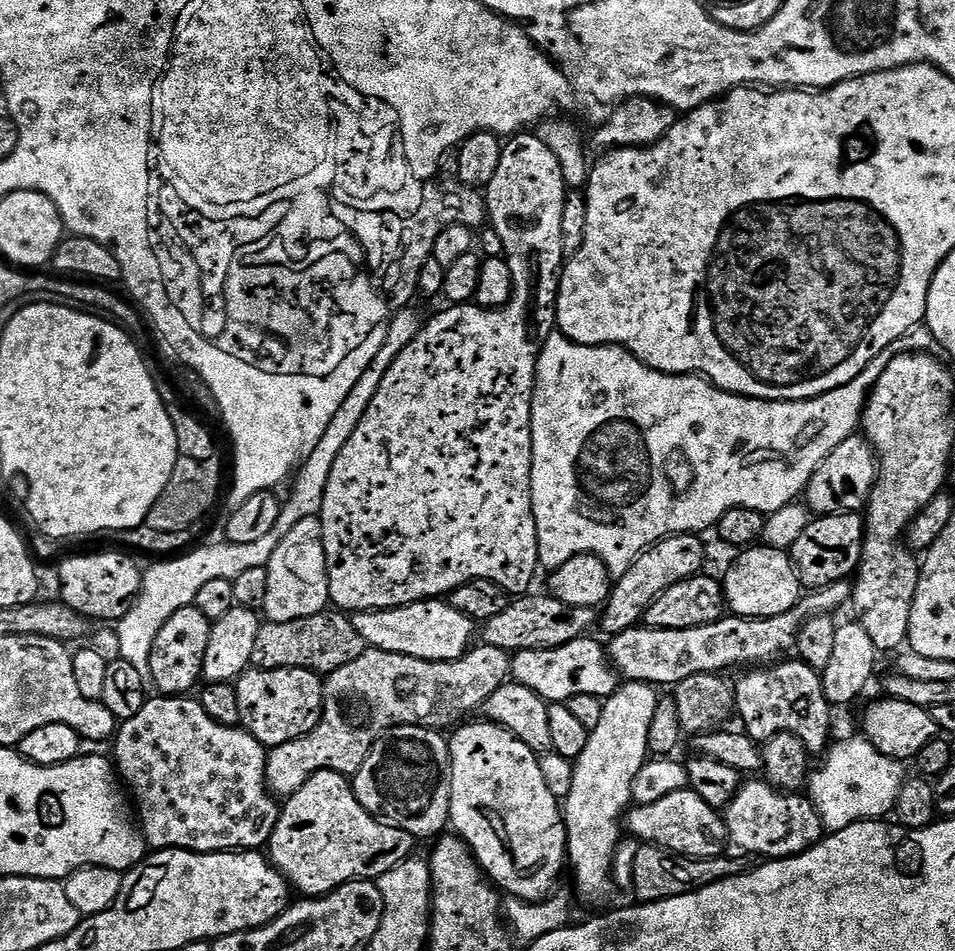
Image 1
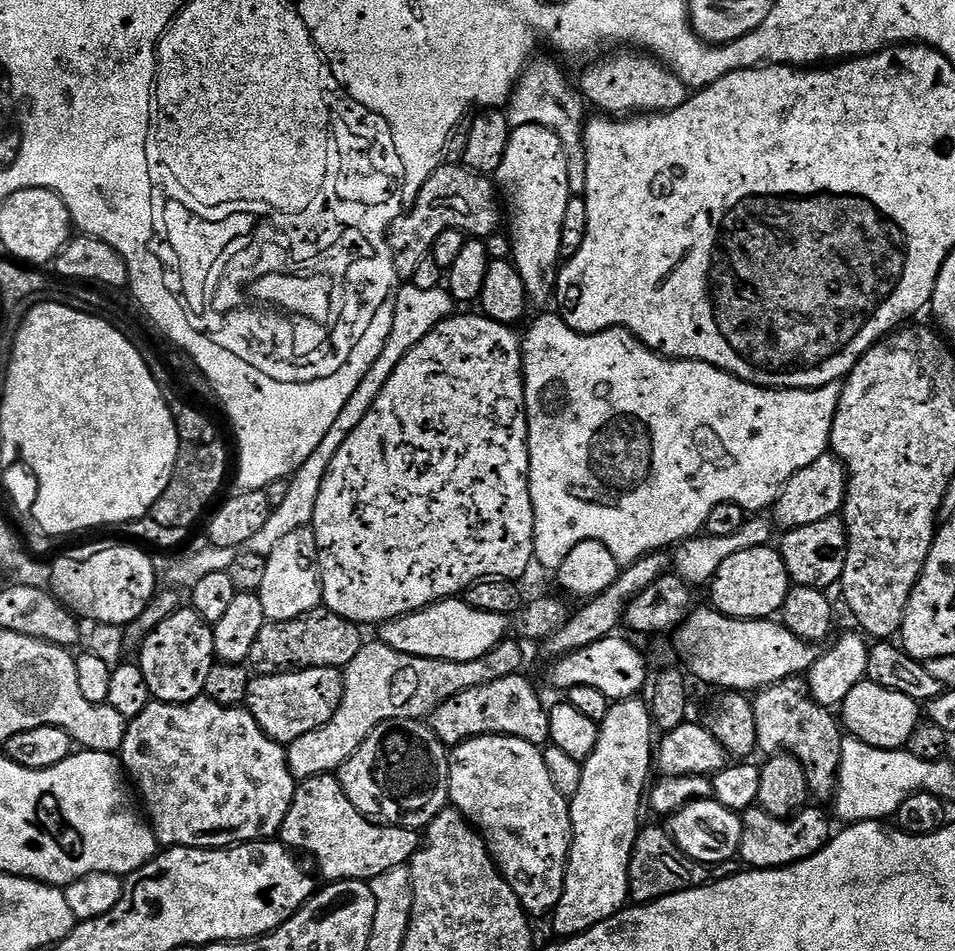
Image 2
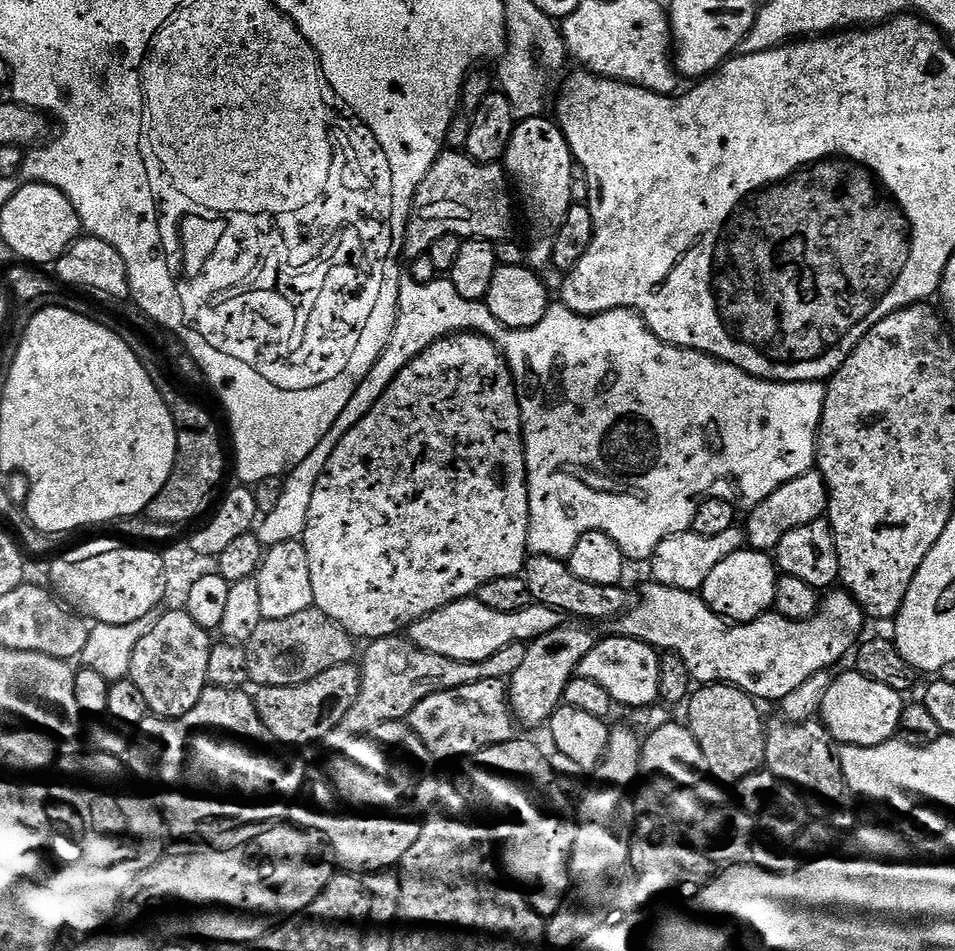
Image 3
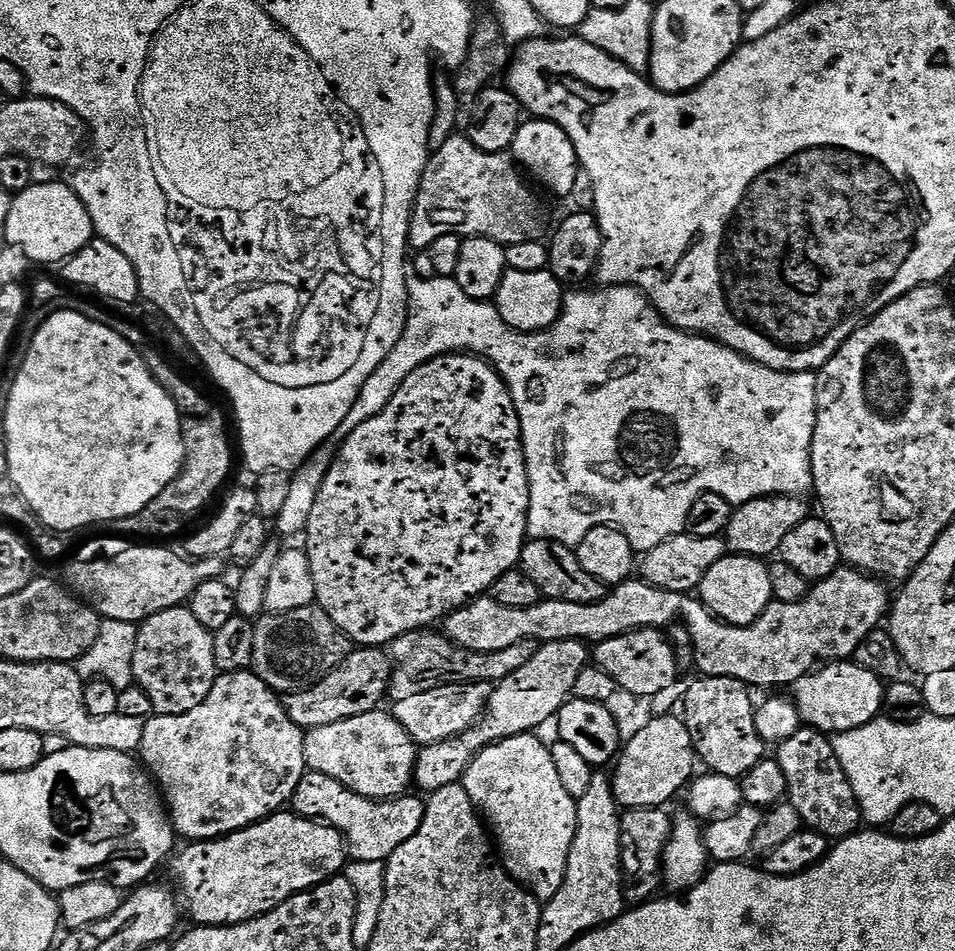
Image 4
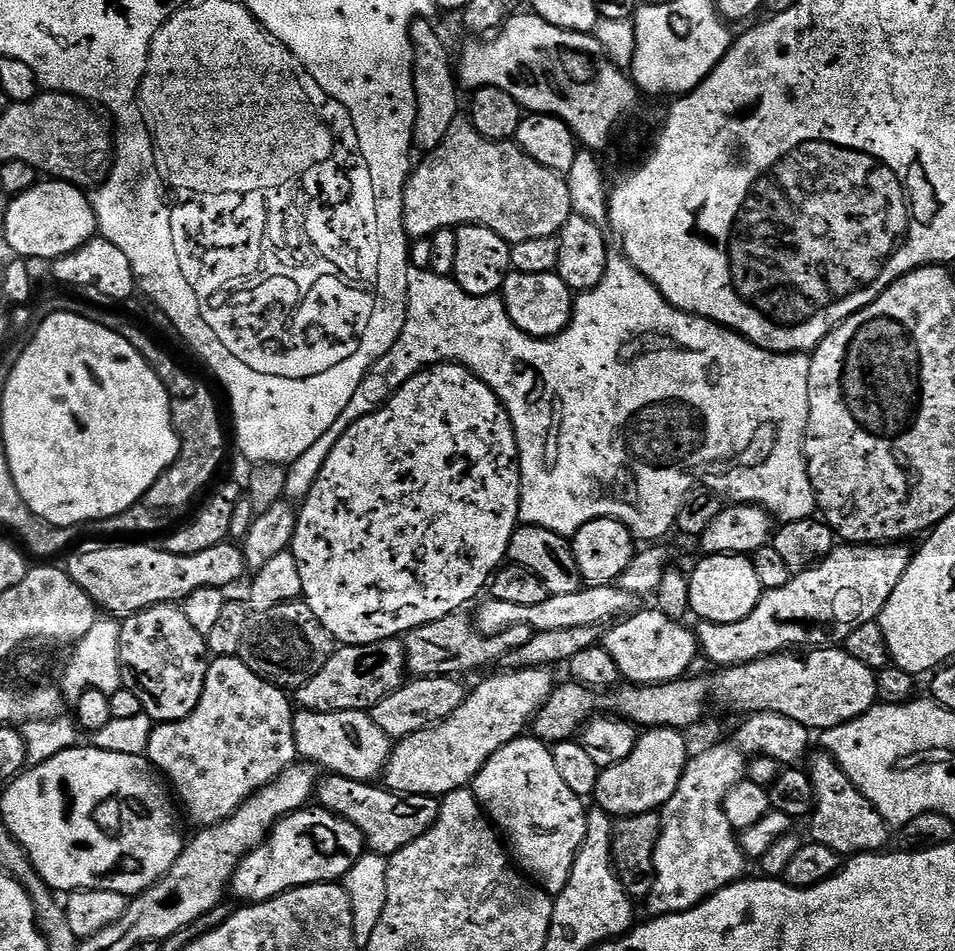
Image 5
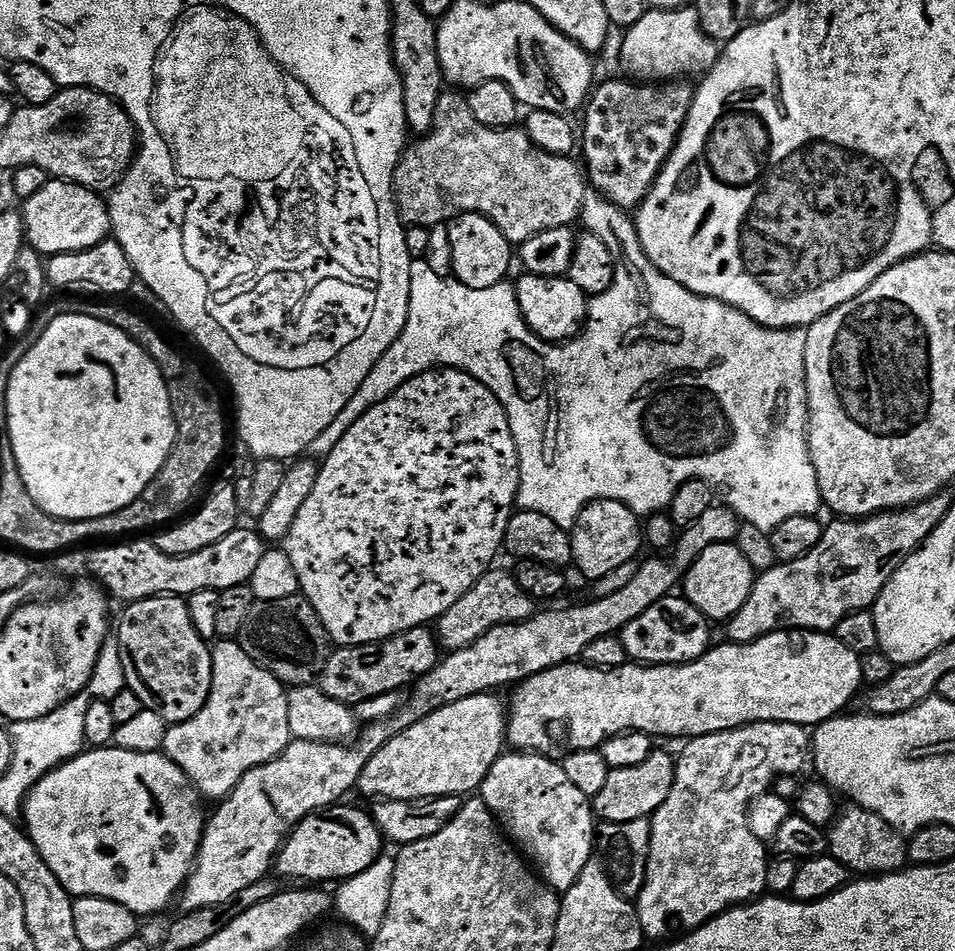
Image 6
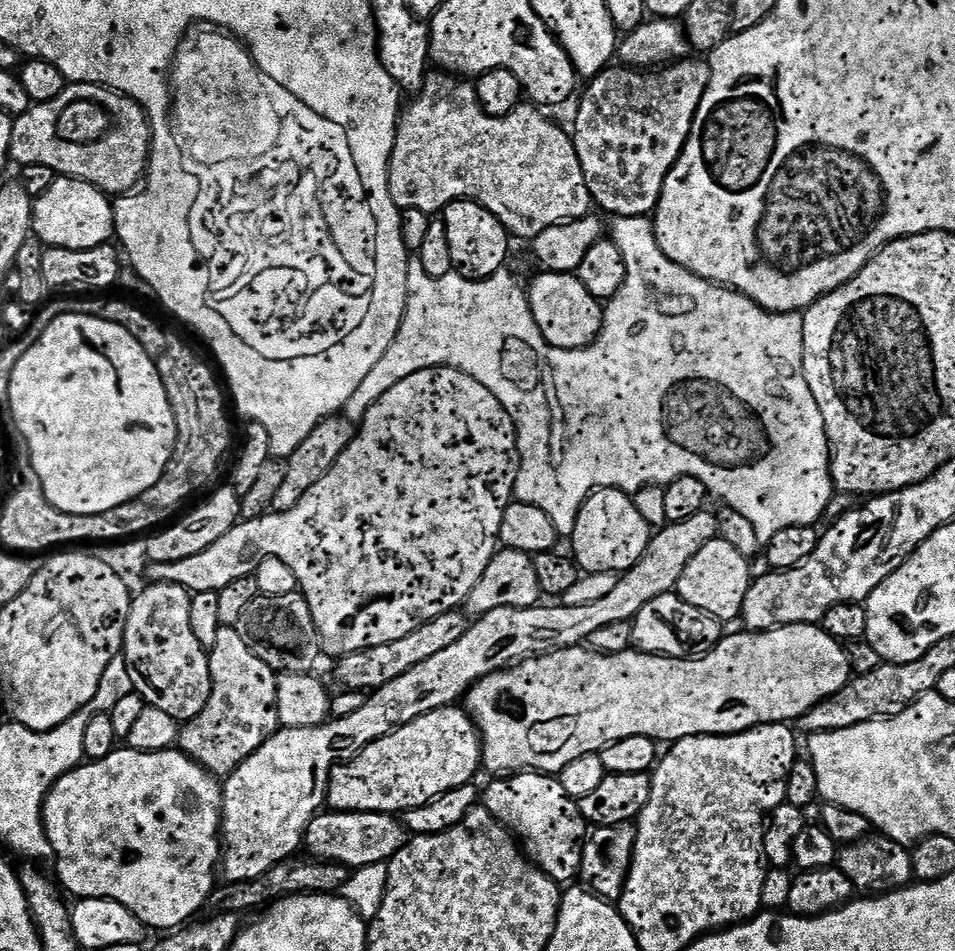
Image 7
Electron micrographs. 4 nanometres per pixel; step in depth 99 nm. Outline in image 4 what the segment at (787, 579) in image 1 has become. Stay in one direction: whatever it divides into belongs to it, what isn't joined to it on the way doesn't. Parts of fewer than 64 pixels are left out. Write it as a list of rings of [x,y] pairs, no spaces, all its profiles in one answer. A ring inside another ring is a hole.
[[[721,555],[706,570],[698,583],[698,599],[716,619],[725,624],[753,624],[774,600],[768,564],[755,556],[727,555]]]

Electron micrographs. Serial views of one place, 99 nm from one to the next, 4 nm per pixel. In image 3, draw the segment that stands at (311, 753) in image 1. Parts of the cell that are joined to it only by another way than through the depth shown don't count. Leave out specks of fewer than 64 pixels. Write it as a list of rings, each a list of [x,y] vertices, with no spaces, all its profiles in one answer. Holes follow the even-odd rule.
[[[400,634],[373,640],[367,647],[368,649],[365,652],[363,649],[362,652],[364,664],[359,665],[358,698],[354,706],[350,706],[346,718],[338,722],[338,726],[327,738],[327,747],[336,748],[332,750],[343,749],[344,745],[352,739],[369,733],[377,725],[384,724],[387,720],[404,720],[410,714],[410,710],[414,710],[414,706],[418,706],[418,702],[422,702],[422,698],[426,698],[432,692],[450,690],[454,686],[478,682],[479,679],[511,678],[514,670],[522,666],[522,661],[525,660],[528,653],[524,644],[511,644],[482,662],[467,664],[427,652]]]

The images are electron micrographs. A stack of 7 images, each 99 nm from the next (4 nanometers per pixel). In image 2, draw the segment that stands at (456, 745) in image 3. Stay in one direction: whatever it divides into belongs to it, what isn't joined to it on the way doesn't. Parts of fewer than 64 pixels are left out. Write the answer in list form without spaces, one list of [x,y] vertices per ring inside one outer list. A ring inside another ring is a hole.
[[[519,672],[454,694],[454,698],[432,711],[430,727],[445,746],[465,744],[478,736],[499,735],[516,736],[530,742],[534,748],[540,748],[551,741],[548,713],[531,682]]]

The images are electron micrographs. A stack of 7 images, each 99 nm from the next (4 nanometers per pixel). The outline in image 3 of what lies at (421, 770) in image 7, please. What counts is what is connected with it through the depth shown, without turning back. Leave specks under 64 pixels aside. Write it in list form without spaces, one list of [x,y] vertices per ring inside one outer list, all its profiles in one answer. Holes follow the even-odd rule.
[[[564,622],[550,634],[539,636],[539,638],[527,645],[528,653],[525,660],[522,661],[522,666],[518,666],[518,670],[514,670],[514,674],[510,678],[511,708],[515,719],[519,723],[521,720],[524,724],[540,724],[540,726],[544,726],[551,720],[557,708],[560,707],[564,699],[566,686],[572,681],[574,673],[579,669],[582,658],[586,654],[590,654],[590,650],[596,645],[597,633],[592,633],[588,628],[591,627],[580,622]]]

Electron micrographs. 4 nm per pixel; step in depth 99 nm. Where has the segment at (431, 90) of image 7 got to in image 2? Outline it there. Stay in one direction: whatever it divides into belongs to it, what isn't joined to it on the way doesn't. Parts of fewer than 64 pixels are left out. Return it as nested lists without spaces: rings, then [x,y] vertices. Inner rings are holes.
[[[441,163],[418,189],[413,209],[403,218],[395,218],[393,221],[393,238],[390,243],[396,251],[395,272],[397,279],[404,282],[412,278],[417,264],[431,253],[435,239],[443,231],[458,229],[469,237],[485,238],[495,233],[502,224],[498,192],[487,175],[471,172],[460,164]]]

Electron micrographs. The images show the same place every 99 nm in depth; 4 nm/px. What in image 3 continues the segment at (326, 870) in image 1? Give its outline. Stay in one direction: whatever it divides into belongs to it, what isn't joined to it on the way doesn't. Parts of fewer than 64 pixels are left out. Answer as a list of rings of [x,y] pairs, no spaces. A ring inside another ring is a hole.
[[[331,783],[311,784],[307,785],[302,799],[293,803],[290,809],[291,823],[305,833],[317,832],[332,847],[337,860],[335,863],[344,867],[341,869],[352,874],[371,874],[395,869],[406,850],[410,850],[410,846],[418,842],[421,826],[419,819],[397,818],[392,814],[355,816],[352,812],[339,812],[336,809],[338,793]]]

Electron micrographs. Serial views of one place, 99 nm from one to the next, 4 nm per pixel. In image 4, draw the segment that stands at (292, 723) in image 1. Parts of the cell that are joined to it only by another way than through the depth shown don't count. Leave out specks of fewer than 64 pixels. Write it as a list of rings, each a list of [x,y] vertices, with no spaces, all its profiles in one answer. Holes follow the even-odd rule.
[[[360,646],[355,650],[357,652],[350,653],[348,657],[345,655],[337,668],[329,667],[321,680],[313,679],[309,688],[300,688],[288,697],[283,697],[284,708],[300,728],[307,730],[318,726],[330,726],[330,722],[342,722],[358,714],[375,712],[381,707],[380,699],[388,688],[388,682],[390,686],[393,661],[389,653],[380,646]]]

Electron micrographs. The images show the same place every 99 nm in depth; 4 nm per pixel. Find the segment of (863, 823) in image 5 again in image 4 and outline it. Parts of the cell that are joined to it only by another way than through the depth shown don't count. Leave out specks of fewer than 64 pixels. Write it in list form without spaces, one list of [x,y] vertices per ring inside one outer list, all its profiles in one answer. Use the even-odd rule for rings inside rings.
[[[802,726],[794,738],[786,738],[780,743],[774,759],[786,774],[791,804],[811,831],[823,832],[829,838],[843,838],[861,831],[860,801],[856,799],[850,778],[846,778],[846,770],[842,770],[842,762],[838,762],[838,754],[834,754],[832,741],[825,733]]]

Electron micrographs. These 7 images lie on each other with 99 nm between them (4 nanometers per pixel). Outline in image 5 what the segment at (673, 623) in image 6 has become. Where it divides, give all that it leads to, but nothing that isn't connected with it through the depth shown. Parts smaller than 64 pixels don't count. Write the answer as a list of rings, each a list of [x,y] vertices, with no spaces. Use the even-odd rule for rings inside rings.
[[[659,610],[652,612],[636,612],[629,620],[621,619],[621,624],[613,623],[608,633],[603,633],[602,647],[614,658],[614,663],[618,665],[621,677],[629,685],[637,684],[668,684],[671,680],[681,679],[684,672],[698,657],[698,636],[695,631],[687,628],[687,623],[670,618]]]

